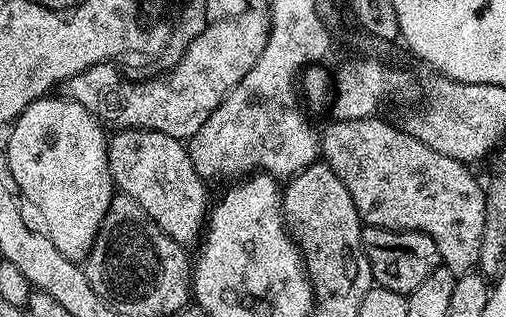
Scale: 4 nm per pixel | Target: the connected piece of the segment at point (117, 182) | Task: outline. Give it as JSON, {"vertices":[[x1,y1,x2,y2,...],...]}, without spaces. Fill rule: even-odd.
{"vertices":[[138,127,114,130,107,142,107,161,114,188,119,189,120,194,135,197,147,217,154,219,167,237,182,245,196,244,203,234,211,205,205,193,206,180,192,164,188,146,167,133]]}

